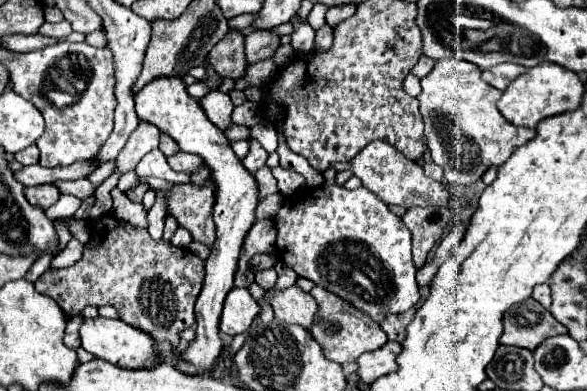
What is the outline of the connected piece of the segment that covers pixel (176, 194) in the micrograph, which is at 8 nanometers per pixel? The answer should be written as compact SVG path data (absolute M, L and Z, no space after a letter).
M207 179L205 185L185 183L173 185L171 189L159 189L167 199L167 215L175 217L179 227L187 229L193 241L213 245L215 227L213 227L213 197L215 183Z

